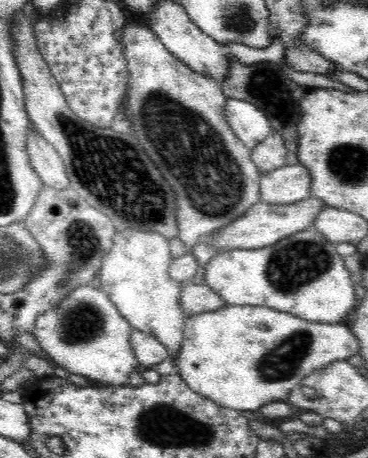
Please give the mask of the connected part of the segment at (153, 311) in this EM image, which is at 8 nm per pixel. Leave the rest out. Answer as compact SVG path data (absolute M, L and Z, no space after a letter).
M123 230L116 233L113 247L104 257L99 272L101 287L120 314L133 328L159 340L167 348L171 359L181 347L187 318L179 302L184 283L169 276L169 265L173 259L165 236L151 231Z

